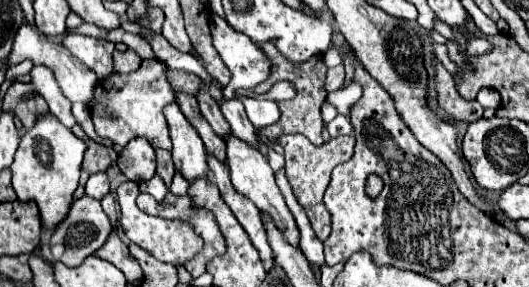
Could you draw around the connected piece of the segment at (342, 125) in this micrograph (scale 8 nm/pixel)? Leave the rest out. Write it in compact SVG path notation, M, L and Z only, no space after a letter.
M338 114L331 122L327 123L327 129L331 137L339 134L348 135L353 131L353 126L348 118Z

